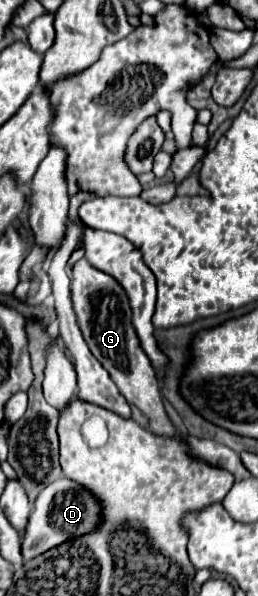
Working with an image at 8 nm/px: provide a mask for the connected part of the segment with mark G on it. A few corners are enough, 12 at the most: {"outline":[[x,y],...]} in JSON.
{"outline":[[74,264],[72,306],[90,352],[158,436],[178,434],[132,310],[112,276]]}

